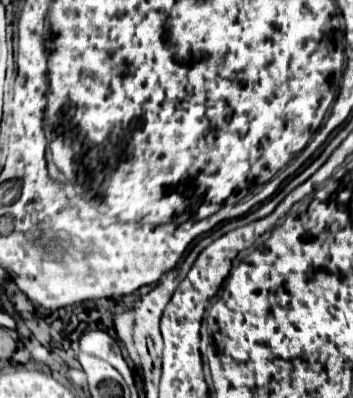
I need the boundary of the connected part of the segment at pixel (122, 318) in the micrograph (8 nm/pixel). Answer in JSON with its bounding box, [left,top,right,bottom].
[114,310,140,370]

